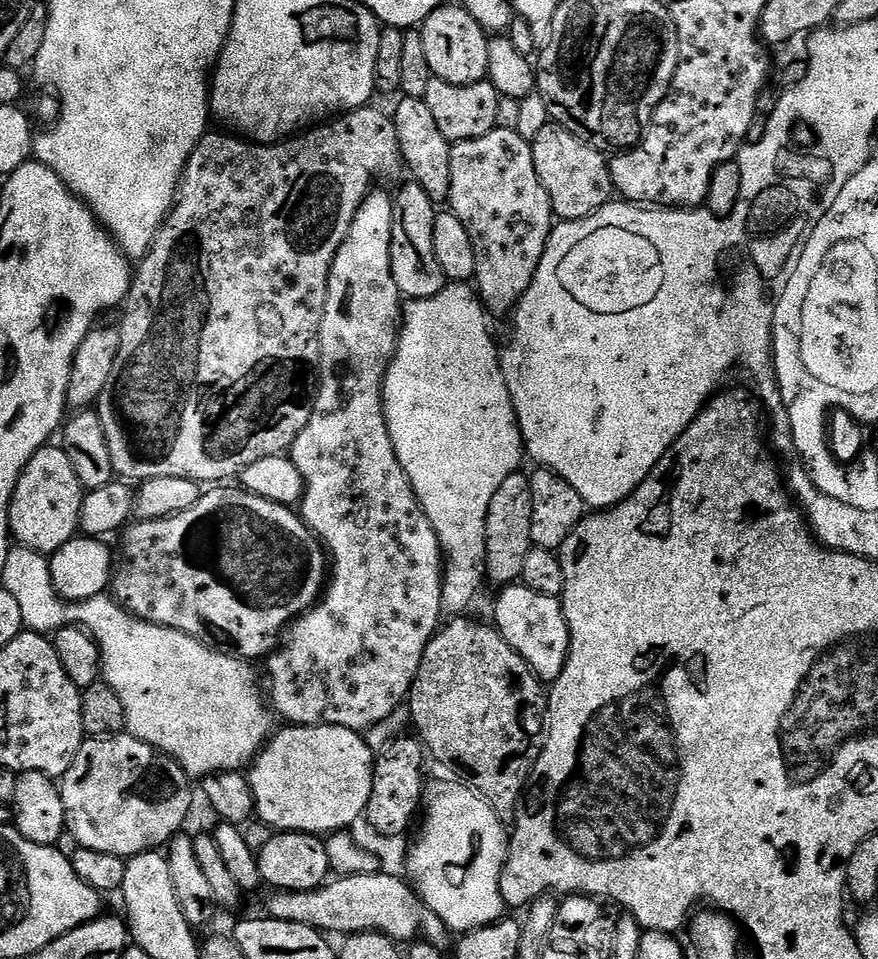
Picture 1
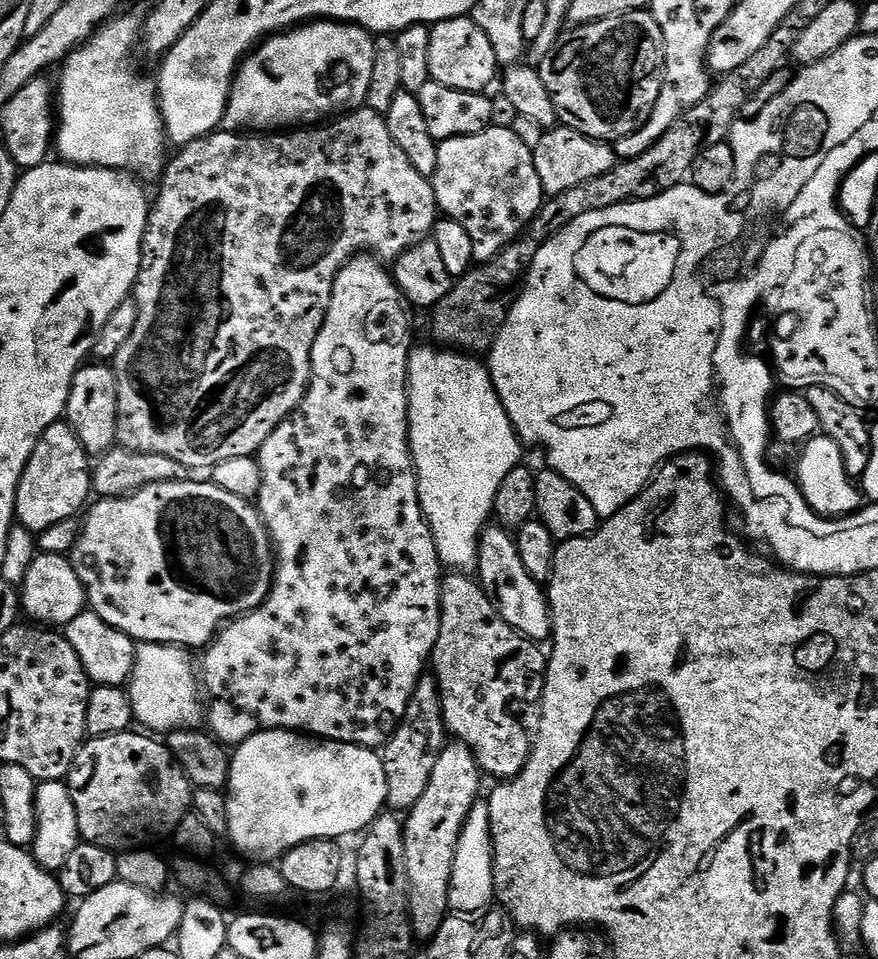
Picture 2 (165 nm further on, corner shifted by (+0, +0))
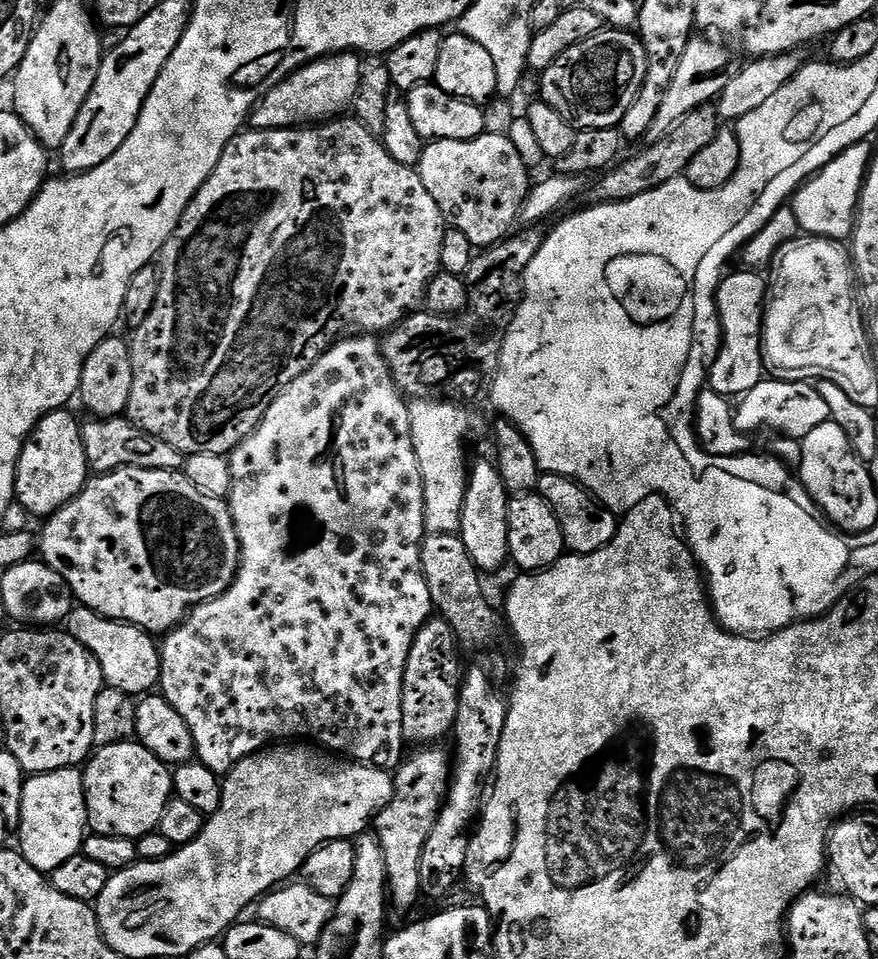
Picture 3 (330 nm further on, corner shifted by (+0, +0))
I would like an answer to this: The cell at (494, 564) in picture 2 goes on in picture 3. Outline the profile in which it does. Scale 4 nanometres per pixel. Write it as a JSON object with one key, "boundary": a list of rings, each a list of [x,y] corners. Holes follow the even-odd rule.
{"boundary":[[[491,459],[480,460],[471,465],[467,473],[465,500],[460,519],[460,541],[470,550],[470,558],[481,573],[496,572],[505,563],[509,563],[508,555],[508,501],[510,493],[502,482],[500,472]]]}

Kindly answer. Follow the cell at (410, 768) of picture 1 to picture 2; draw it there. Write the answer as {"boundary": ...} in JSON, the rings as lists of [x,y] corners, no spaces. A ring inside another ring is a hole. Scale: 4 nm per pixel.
{"boundary":[[[425,674],[416,684],[414,694],[406,706],[404,719],[396,727],[396,733],[382,749],[386,770],[386,804],[389,809],[404,814],[414,807],[418,798],[422,798],[445,743],[446,729],[444,715],[440,709],[440,692],[436,688],[436,677]]]}

